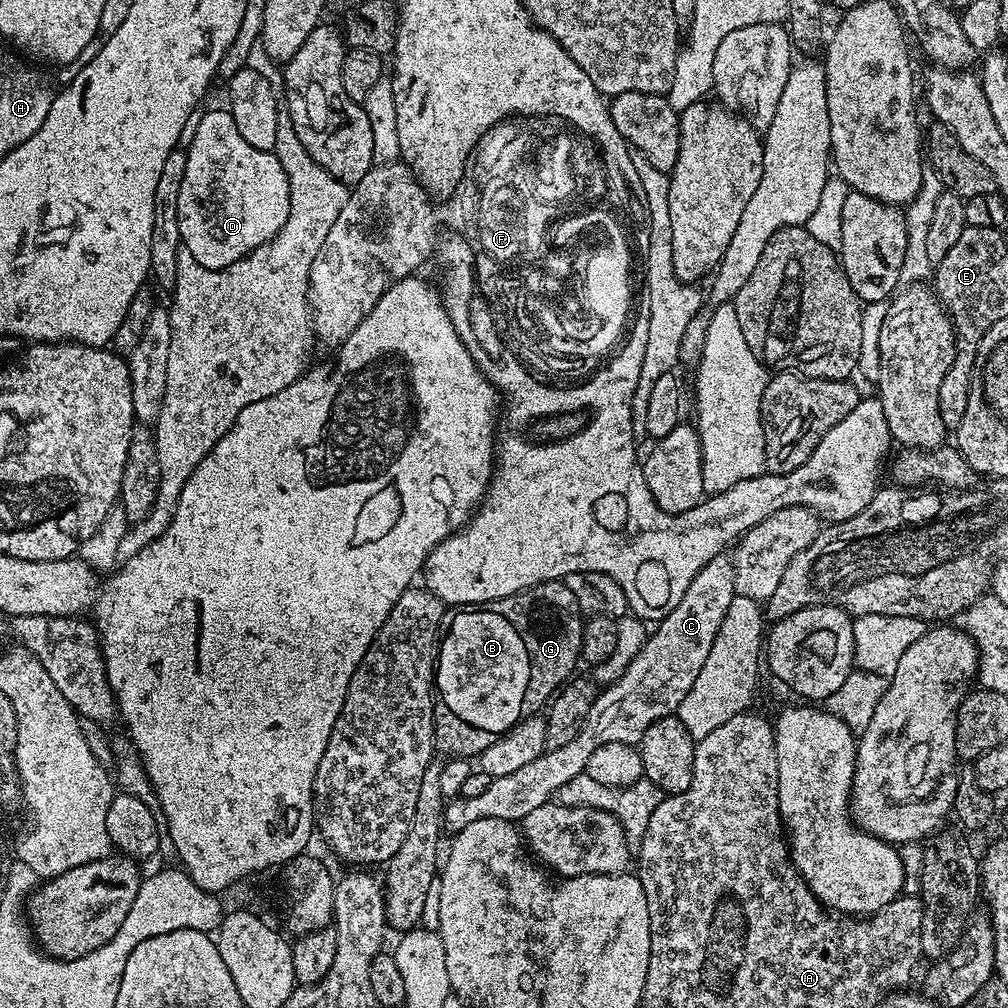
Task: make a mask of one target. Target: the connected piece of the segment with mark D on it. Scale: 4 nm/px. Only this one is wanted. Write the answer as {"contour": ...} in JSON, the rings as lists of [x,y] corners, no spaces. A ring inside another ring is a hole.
{"contour":[[[214,110],[213,112],[204,112],[204,117],[195,131],[194,140],[186,149],[188,157],[186,158],[186,170],[182,177],[181,189],[178,192],[177,218],[178,229],[181,231],[180,243],[183,248],[190,250],[194,262],[198,262],[204,268],[218,270],[238,262],[243,256],[250,255],[255,248],[261,248],[266,242],[270,242],[286,226],[286,218],[290,218],[290,182],[286,170],[282,170],[282,162],[278,162],[275,151],[257,150],[255,146],[250,146],[246,138],[238,131],[238,126],[234,126],[234,118],[228,111]]]}

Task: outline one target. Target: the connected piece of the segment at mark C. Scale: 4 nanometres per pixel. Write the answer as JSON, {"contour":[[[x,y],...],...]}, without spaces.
{"contour":[[[731,555],[710,558],[710,562],[698,570],[694,582],[690,582],[690,590],[682,594],[682,602],[678,602],[678,606],[674,606],[674,610],[651,629],[638,658],[634,658],[623,674],[597,695],[590,706],[590,714],[577,727],[574,738],[570,738],[566,746],[544,751],[534,758],[534,762],[526,762],[526,766],[514,770],[514,774],[493,778],[490,786],[475,798],[459,795],[449,799],[444,806],[443,827],[455,834],[481,818],[523,822],[530,810],[549,803],[559,788],[584,776],[586,762],[590,762],[598,746],[606,746],[606,742],[639,745],[642,734],[646,734],[651,724],[679,713],[682,698],[690,694],[694,678],[702,674],[702,666],[710,655],[710,646],[714,646],[722,618],[726,618],[726,610],[733,607],[736,599]]]}

